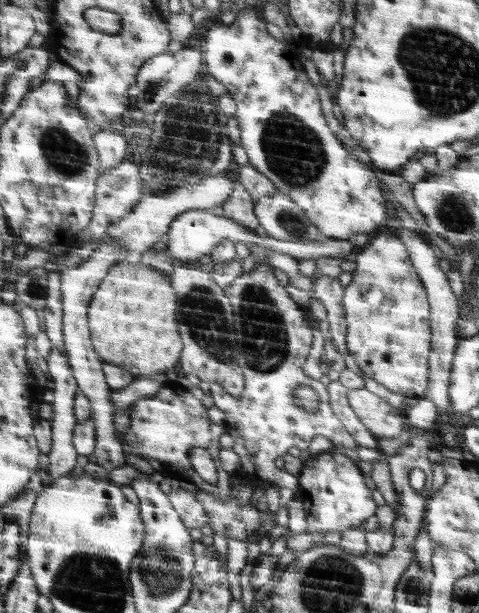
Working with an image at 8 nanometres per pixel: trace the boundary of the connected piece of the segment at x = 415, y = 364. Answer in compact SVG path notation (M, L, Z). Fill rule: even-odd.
M396 235L373 236L365 247L352 257L356 269L352 280L343 291L343 306L347 323L345 335L349 354L364 375L374 378L384 387L405 395L424 396L426 381L430 381L431 327L430 310L425 287L412 265L403 240Z

